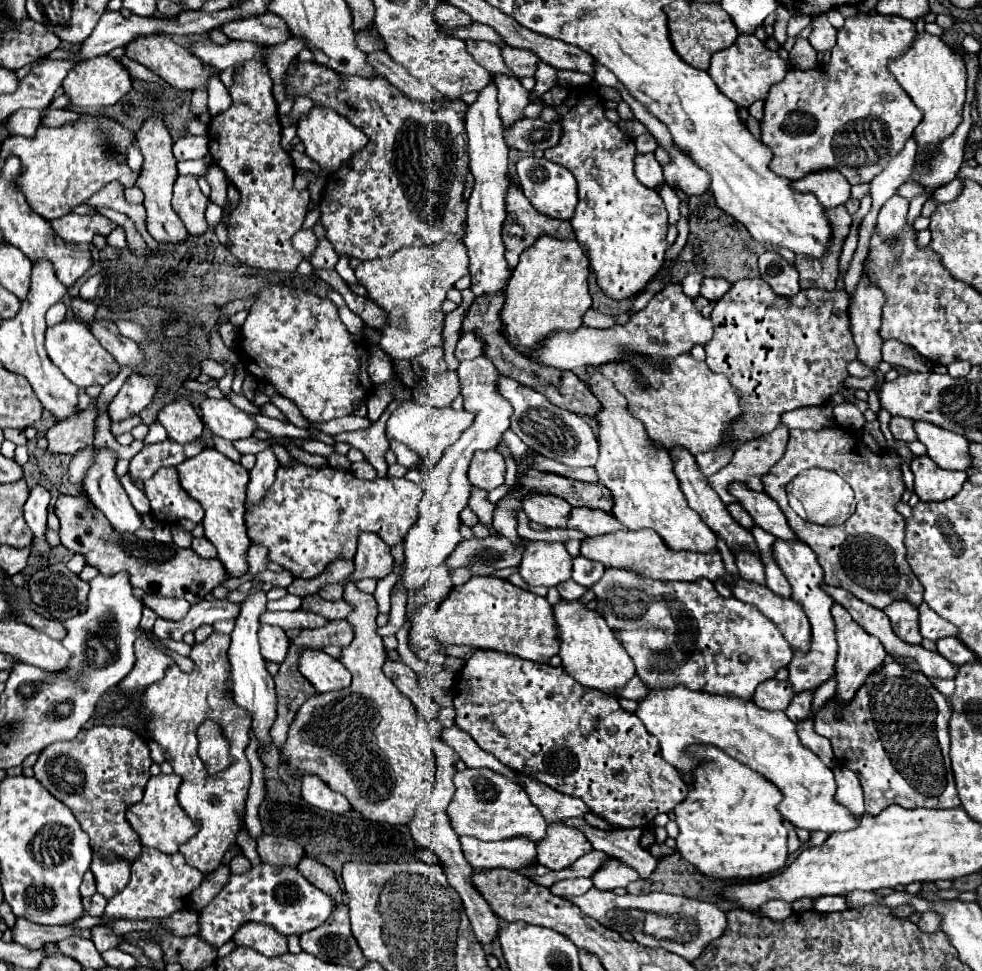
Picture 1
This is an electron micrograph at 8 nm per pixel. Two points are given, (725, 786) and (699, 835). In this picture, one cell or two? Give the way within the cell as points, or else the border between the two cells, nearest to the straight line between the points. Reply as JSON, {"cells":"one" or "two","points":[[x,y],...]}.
{"cells":"one","points":[[713,814]]}

